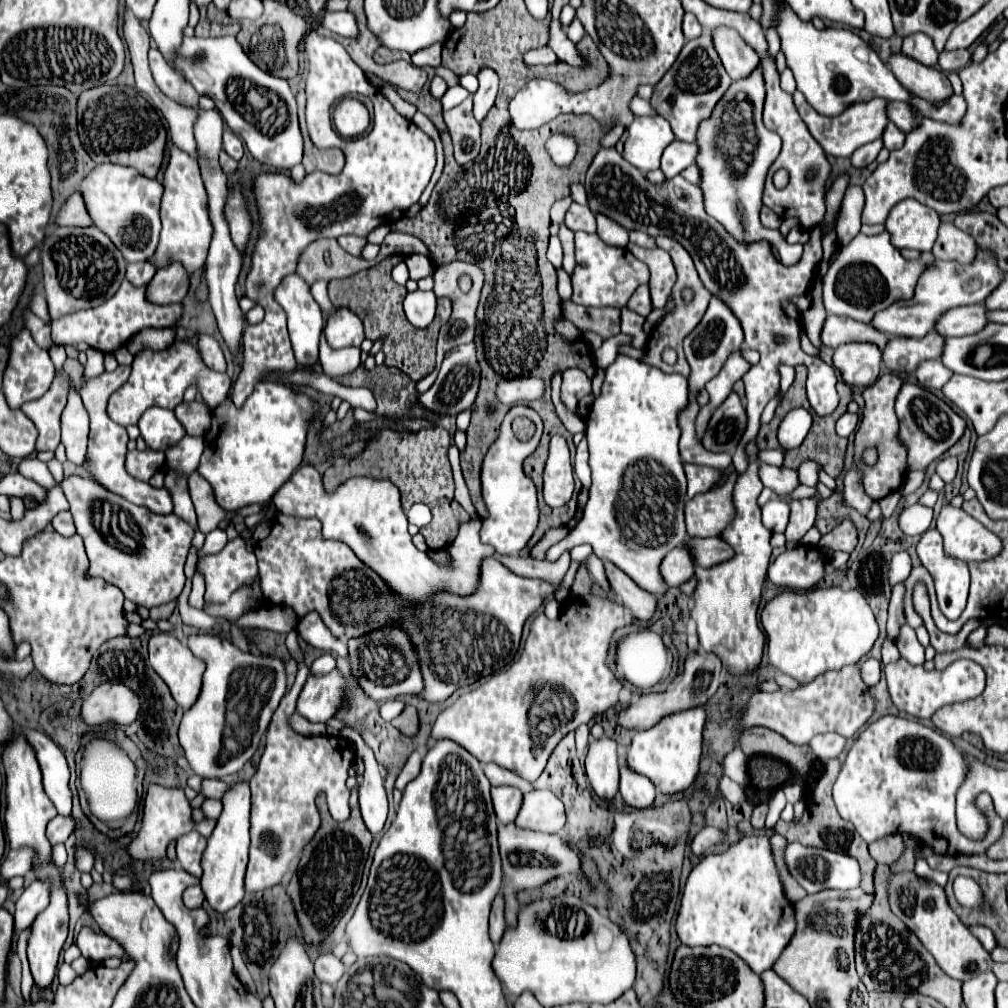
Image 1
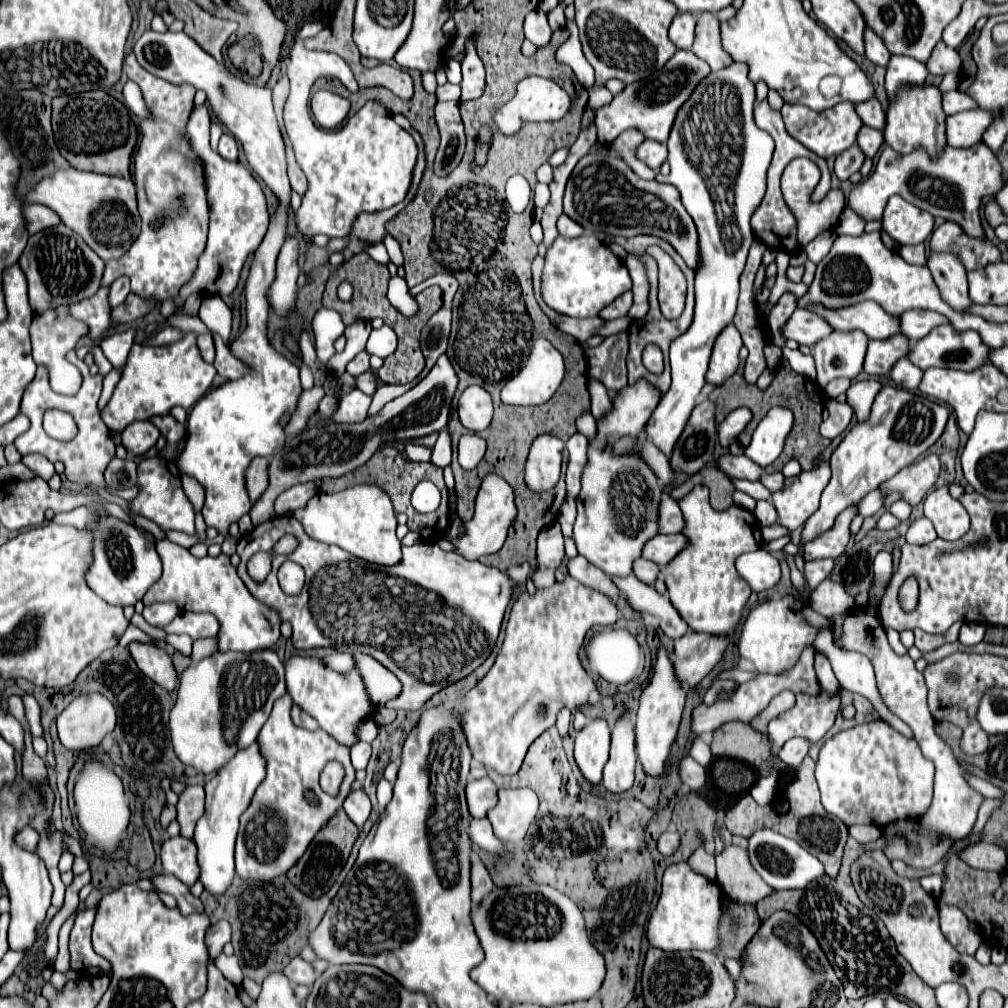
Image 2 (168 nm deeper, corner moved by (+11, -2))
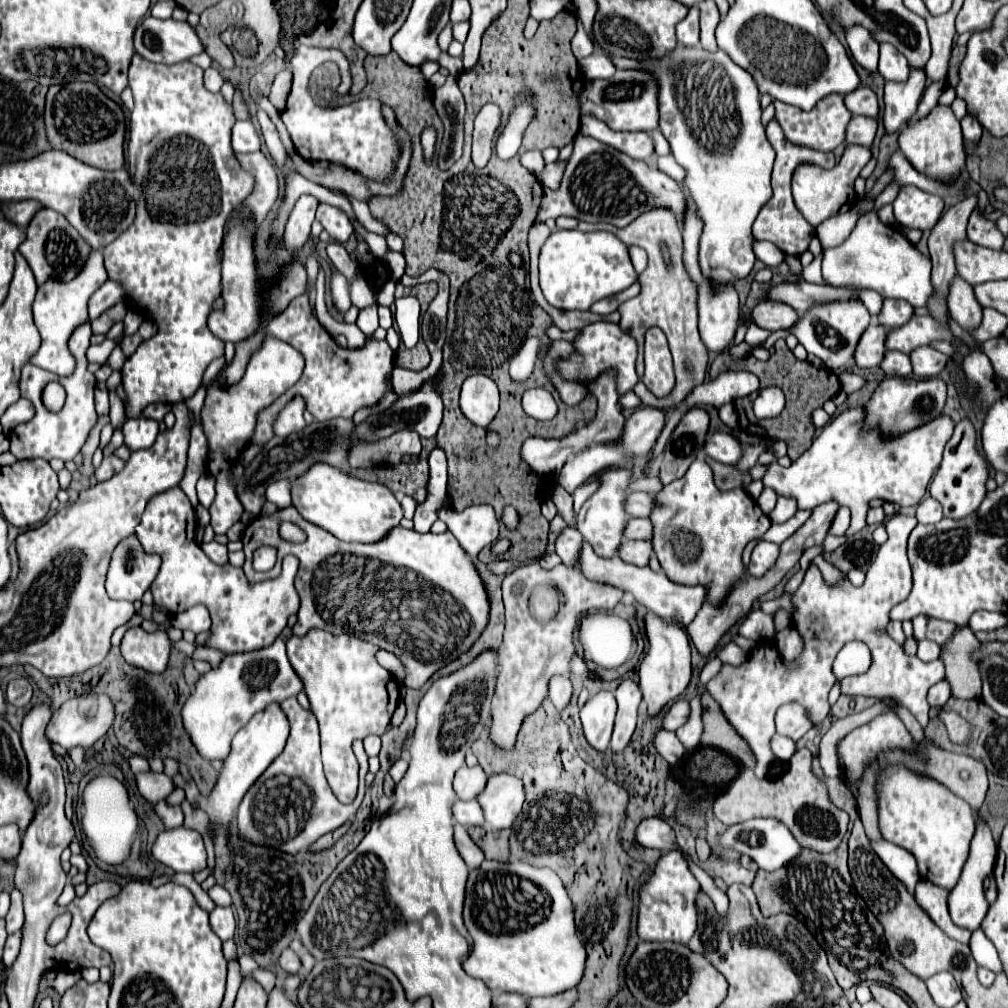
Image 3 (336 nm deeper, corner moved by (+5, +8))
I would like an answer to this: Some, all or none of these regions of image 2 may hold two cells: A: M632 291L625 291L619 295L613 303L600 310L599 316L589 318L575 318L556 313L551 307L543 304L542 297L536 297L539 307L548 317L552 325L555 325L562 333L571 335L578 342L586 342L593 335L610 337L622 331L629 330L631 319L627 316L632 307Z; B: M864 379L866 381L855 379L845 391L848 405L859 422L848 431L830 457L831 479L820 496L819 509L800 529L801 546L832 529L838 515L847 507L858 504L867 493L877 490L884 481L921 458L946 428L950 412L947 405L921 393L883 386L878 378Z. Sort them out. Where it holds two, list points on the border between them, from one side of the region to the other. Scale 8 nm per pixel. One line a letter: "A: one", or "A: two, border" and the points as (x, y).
A: two, border (599, 316), (606, 320), (626, 316)
B: two, border (882, 385), (875, 395), (867, 417), (859, 422)

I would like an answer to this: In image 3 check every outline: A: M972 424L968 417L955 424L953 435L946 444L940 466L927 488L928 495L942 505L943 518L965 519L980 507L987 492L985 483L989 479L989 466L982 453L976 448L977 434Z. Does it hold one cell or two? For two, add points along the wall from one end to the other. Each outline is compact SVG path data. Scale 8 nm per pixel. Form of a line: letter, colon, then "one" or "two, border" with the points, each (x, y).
A: one

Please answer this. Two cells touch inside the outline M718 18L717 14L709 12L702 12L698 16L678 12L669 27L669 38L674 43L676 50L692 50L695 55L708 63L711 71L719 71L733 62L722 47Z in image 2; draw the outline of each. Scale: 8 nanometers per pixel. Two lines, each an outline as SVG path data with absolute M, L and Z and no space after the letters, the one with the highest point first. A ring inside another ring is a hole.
M677 13L669 27L669 38L676 50L691 50L695 38L697 16L692 13Z
M702 12L697 16L695 26L695 38L691 50L704 62L708 63L711 71L719 71L723 67L732 64L732 58L724 51L720 38L720 22L719 17L715 13Z

